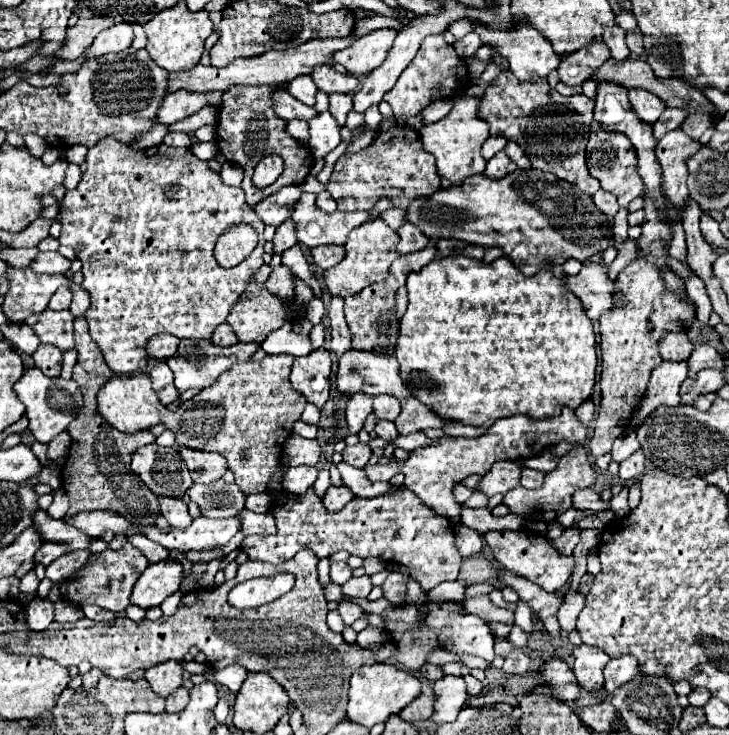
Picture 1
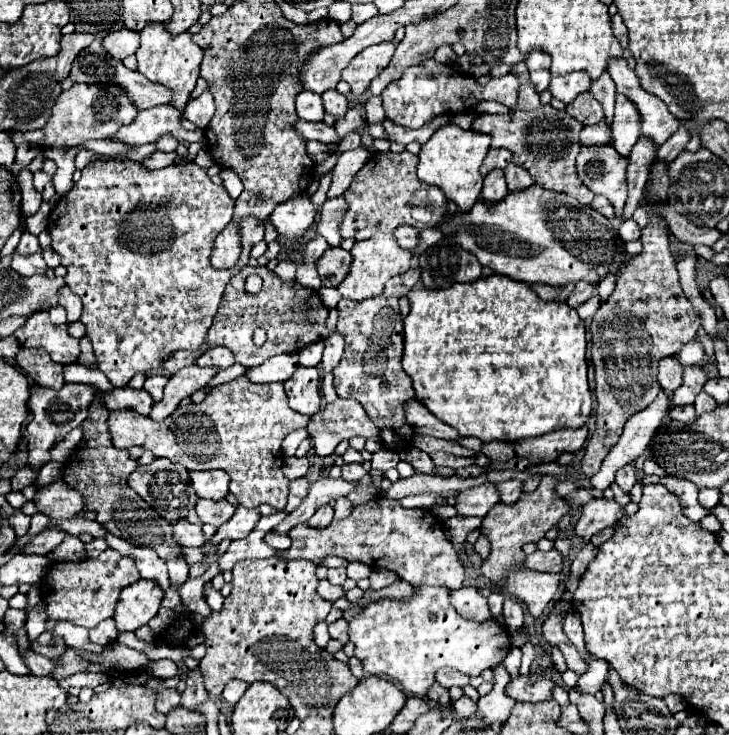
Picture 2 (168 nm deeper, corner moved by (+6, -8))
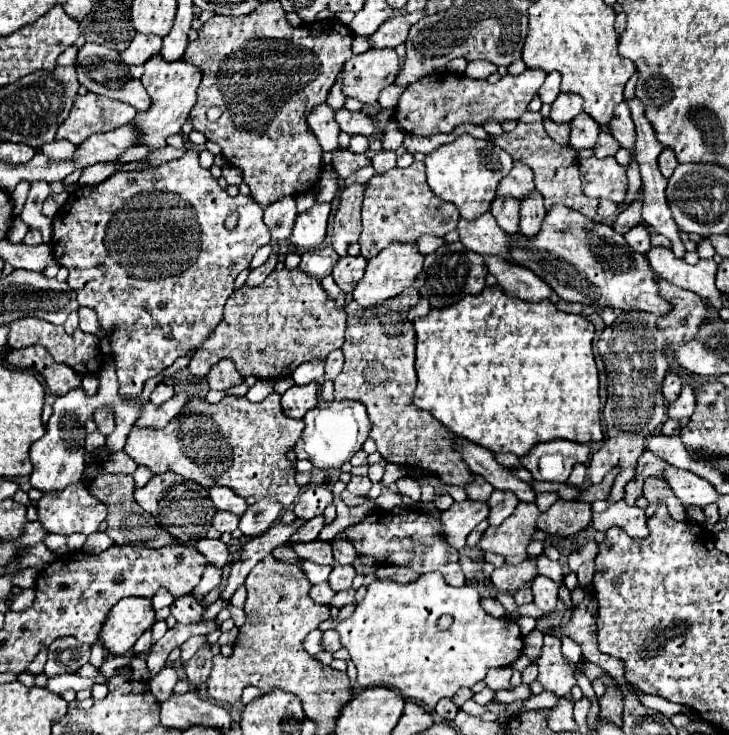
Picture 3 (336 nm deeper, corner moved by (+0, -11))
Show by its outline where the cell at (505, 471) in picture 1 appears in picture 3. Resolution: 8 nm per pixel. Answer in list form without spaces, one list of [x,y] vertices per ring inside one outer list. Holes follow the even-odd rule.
[[[463,501],[463,503],[453,503],[447,511],[441,513],[441,529],[439,535],[443,535],[443,539],[447,539],[447,543],[451,543],[451,547],[455,549],[463,549],[465,547],[465,539],[467,535],[481,523],[485,521],[489,515],[489,507],[487,503],[479,503],[479,501]]]

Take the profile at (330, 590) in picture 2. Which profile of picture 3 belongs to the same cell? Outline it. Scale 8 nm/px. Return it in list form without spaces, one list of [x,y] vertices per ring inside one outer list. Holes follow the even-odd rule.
[[[327,581],[313,585],[309,593],[311,593],[311,599],[313,599],[313,601],[323,603],[323,605],[327,605],[327,603],[333,599],[333,595],[335,595],[335,591],[331,591],[331,587],[329,587]]]

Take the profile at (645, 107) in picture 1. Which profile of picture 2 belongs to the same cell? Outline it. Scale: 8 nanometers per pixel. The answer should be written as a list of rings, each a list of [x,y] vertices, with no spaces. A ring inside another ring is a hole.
[[[617,94],[615,98],[615,116],[613,116],[613,148],[621,152],[621,156],[629,156],[633,144],[641,136],[641,118],[633,108],[633,102],[627,96]]]

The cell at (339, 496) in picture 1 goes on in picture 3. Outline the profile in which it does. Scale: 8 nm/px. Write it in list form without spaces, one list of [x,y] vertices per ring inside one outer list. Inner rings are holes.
[[[323,517],[309,519],[309,521],[303,523],[303,527],[299,527],[299,529],[291,535],[289,543],[311,543],[311,541],[317,539],[317,535],[319,535],[321,529],[323,529]]]

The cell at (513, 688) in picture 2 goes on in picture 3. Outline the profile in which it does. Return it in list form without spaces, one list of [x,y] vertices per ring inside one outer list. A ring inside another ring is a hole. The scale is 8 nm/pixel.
[[[519,685],[519,687],[505,689],[505,691],[495,691],[493,701],[497,701],[497,703],[513,703],[513,701],[521,701],[521,699],[527,699],[527,697],[531,697],[529,687]]]

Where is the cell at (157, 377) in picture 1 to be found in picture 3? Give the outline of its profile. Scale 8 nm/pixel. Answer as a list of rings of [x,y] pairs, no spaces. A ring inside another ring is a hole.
[[[159,383],[157,387],[155,387],[155,391],[151,393],[151,403],[153,405],[163,405],[167,399],[171,399],[175,395],[175,391],[173,391],[173,387],[171,385],[165,385],[165,383]]]

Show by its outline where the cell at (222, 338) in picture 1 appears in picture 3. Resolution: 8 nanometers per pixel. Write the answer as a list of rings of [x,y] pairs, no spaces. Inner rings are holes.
[[[227,359],[217,363],[211,373],[207,375],[207,383],[211,389],[229,389],[233,385],[243,383],[243,377],[237,373],[235,365],[231,365]]]

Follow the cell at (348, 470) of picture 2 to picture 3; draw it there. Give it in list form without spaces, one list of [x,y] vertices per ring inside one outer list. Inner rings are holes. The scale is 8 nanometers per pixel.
[[[353,477],[347,485],[347,489],[353,493],[353,495],[359,495],[359,497],[365,497],[371,489],[371,479],[369,477]]]

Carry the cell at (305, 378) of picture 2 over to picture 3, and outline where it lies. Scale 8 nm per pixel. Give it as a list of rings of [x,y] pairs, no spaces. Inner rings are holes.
[[[293,385],[281,395],[281,407],[287,417],[303,419],[303,415],[317,403],[317,385]]]

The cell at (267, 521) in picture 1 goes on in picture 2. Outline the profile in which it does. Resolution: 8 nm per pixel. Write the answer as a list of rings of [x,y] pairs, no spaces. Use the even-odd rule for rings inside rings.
[[[267,532],[267,536],[263,538],[265,540],[265,544],[267,546],[271,546],[271,548],[275,548],[275,550],[285,550],[285,548],[289,548],[289,536],[285,536],[285,534],[279,534],[279,532]]]

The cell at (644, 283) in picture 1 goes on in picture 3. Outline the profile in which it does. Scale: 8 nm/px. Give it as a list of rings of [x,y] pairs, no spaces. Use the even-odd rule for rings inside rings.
[[[659,277],[661,295],[673,305],[673,311],[665,317],[653,317],[645,313],[621,313],[617,323],[607,327],[597,341],[597,349],[607,369],[607,403],[605,403],[605,443],[593,455],[589,465],[589,479],[601,483],[603,477],[615,467],[637,467],[639,455],[645,451],[645,437],[659,431],[667,421],[667,405],[661,393],[663,377],[667,375],[665,347],[669,343],[681,343],[695,337],[701,323],[709,317],[709,307],[693,291],[679,289]]]

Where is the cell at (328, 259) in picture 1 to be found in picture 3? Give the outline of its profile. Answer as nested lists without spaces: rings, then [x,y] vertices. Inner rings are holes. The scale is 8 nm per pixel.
[[[347,255],[347,257],[341,257],[339,261],[337,261],[337,265],[333,267],[333,279],[335,279],[335,283],[339,285],[339,289],[343,291],[343,293],[351,293],[353,289],[355,289],[355,285],[357,285],[357,281],[363,277],[363,273],[365,273],[365,265],[367,265],[367,261],[365,261],[365,257],[351,257],[351,255]]]

